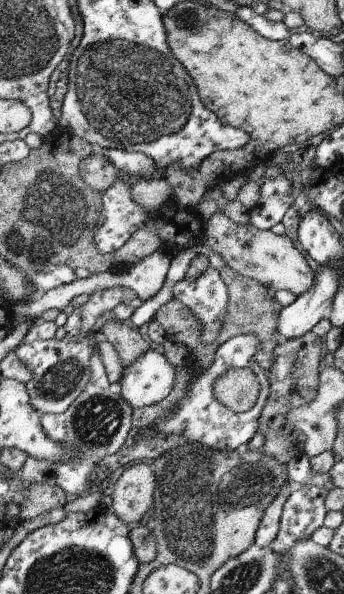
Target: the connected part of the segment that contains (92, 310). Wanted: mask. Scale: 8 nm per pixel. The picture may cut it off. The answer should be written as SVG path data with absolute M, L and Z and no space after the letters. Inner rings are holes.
M124 286L91 293L89 300L68 315L66 323L57 328L54 338L62 341L71 340L72 337L87 336L88 331L94 327L96 321L101 322L120 304L126 304L137 309L143 304L143 301L132 289Z

